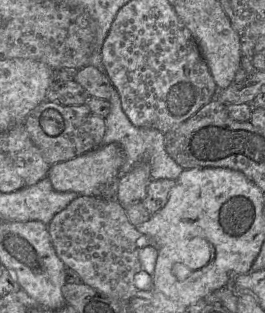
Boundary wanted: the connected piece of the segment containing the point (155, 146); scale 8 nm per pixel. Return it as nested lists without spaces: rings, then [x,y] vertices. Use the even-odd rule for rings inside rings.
[[[114,88],[110,99],[110,112],[105,117],[106,132],[101,145],[118,143],[125,154],[125,162],[120,169],[120,176],[129,172],[135,165],[147,162],[151,168],[151,179],[172,179],[176,181],[184,170],[167,153],[165,146],[165,135],[151,128],[137,127],[131,123],[122,109],[118,92]]]

